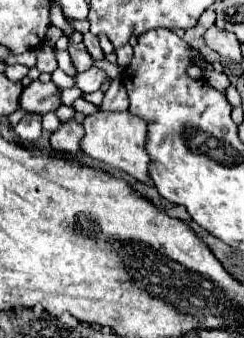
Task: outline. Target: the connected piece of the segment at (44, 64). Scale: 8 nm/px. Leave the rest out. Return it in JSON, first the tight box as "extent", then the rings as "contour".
{"extent":[37,45,57,73],"contour":[[[41,45],[37,49],[37,69],[41,73],[53,73],[57,69],[57,59],[55,59],[55,51],[49,45]]]}

